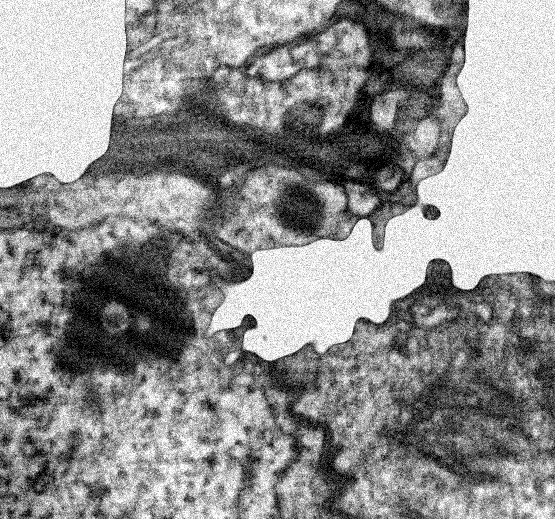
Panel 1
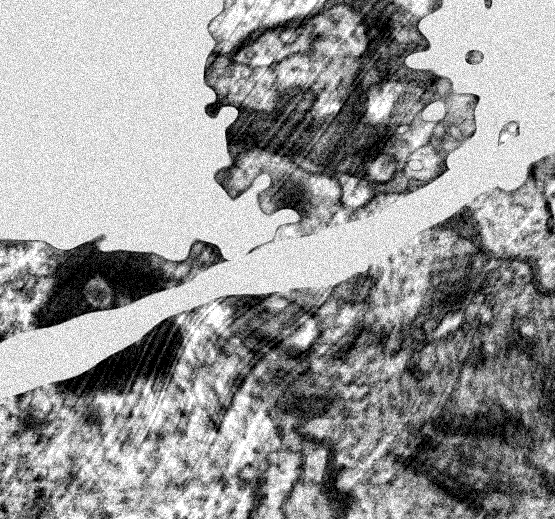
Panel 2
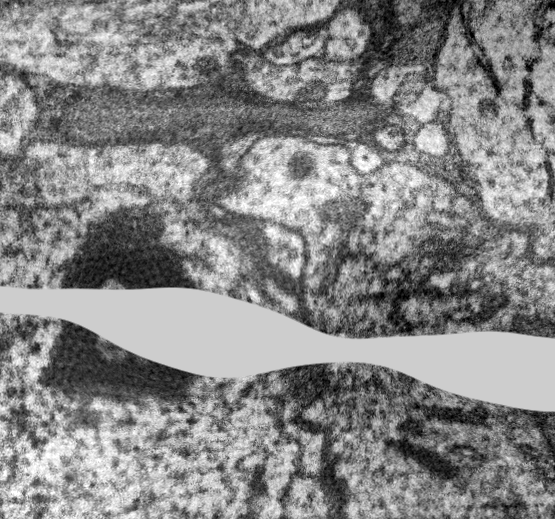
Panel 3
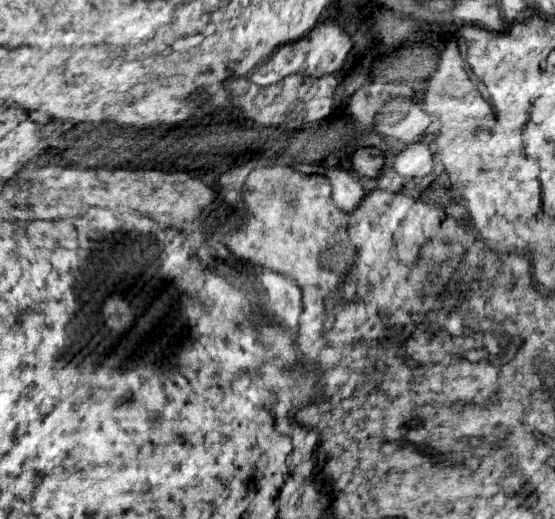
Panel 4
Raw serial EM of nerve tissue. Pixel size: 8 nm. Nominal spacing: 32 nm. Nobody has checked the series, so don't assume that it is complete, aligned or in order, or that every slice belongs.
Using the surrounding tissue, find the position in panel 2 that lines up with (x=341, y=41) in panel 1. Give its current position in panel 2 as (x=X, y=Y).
(x=337, y=25)

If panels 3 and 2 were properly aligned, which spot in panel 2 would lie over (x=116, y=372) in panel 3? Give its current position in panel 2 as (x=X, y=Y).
(x=116, y=360)

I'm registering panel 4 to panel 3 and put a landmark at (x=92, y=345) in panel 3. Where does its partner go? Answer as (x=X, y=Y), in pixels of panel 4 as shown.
(x=101, y=318)

